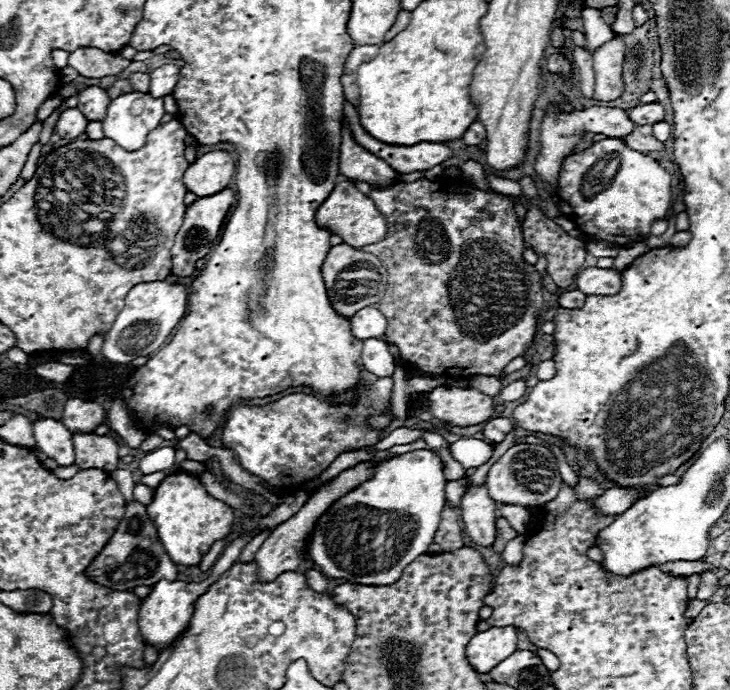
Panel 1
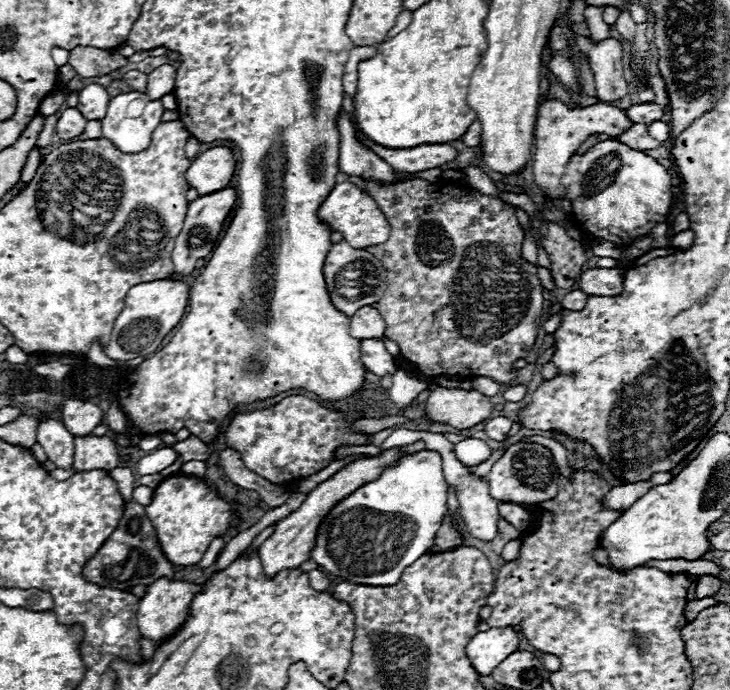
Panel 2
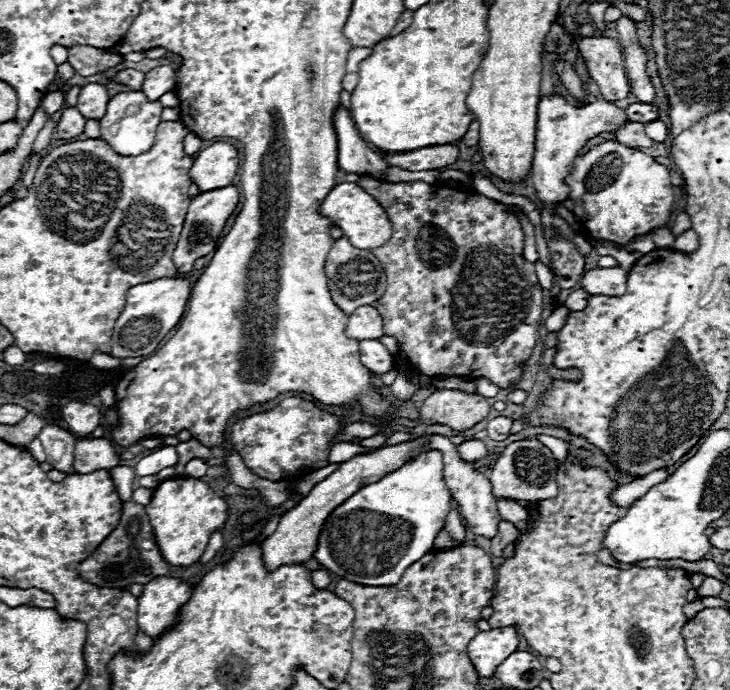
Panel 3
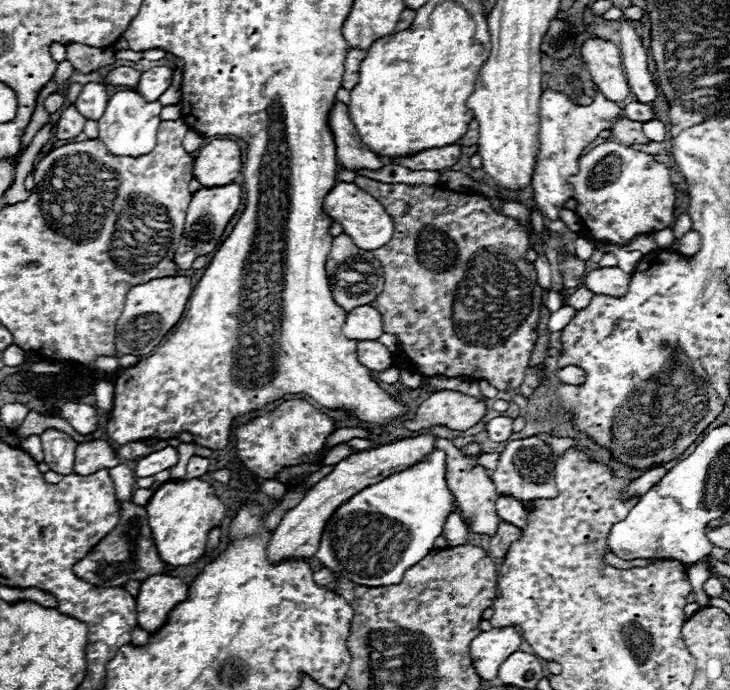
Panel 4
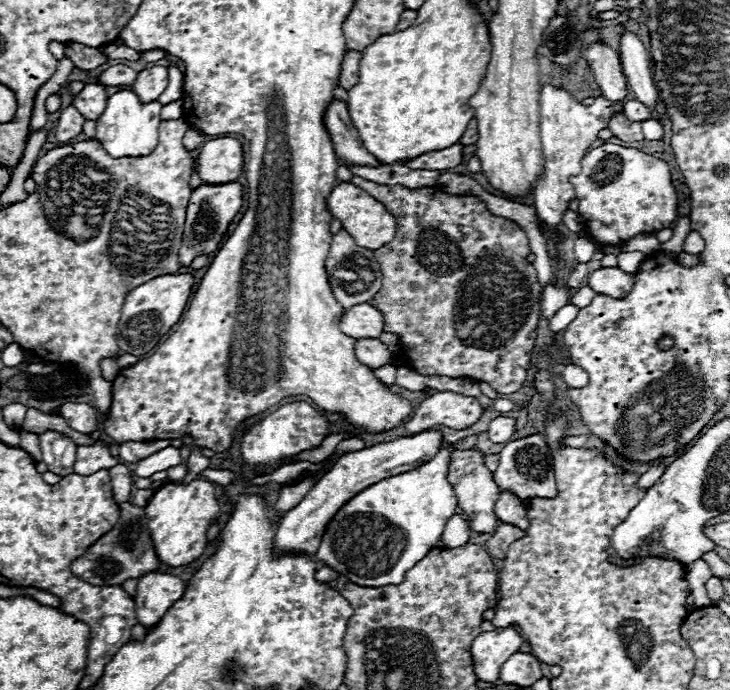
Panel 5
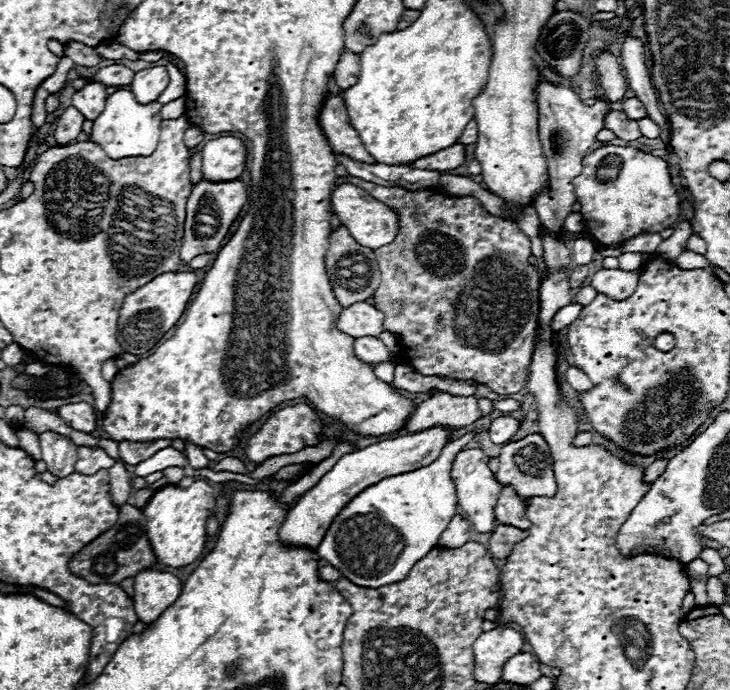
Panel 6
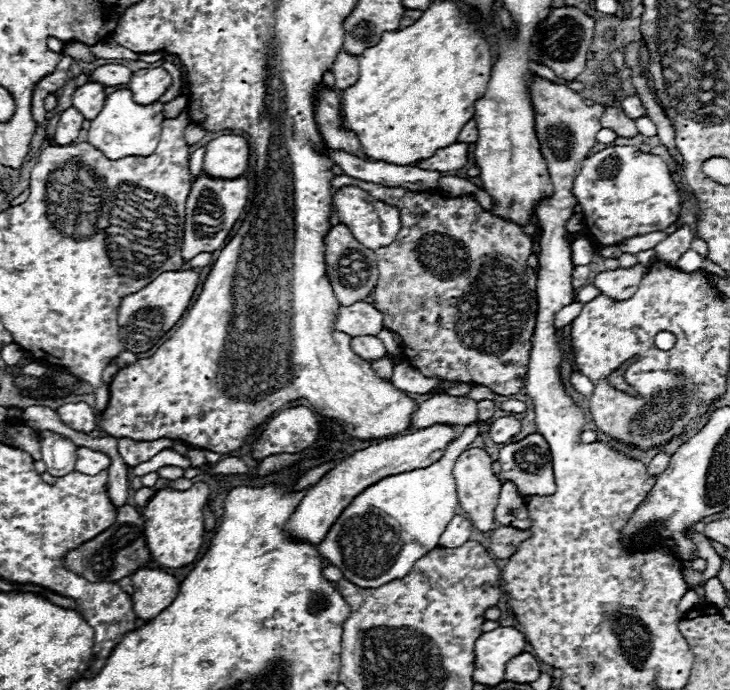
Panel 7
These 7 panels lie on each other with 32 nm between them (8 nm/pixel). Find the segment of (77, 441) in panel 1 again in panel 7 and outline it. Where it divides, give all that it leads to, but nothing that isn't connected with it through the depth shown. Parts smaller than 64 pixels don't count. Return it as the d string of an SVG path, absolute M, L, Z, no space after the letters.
M80 446L74 470L82 472L82 474L88 474L88 476L94 476L94 474L110 468L110 464L112 464L112 460L110 460L108 454L100 452L100 450L90 450L90 448Z

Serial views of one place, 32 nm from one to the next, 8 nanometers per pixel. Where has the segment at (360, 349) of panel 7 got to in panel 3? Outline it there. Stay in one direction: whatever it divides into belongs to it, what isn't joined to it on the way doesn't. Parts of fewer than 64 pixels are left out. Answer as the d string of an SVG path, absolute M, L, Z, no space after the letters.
M360 340L360 362L378 376L394 368L394 358L380 340Z

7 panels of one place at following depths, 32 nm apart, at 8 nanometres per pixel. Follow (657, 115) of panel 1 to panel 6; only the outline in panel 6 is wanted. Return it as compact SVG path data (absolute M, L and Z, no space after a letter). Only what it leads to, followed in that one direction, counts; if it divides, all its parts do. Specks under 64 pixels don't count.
M628 98L622 102L622 112L630 118L630 120L642 120L648 118L648 112L644 108L644 104L638 98Z

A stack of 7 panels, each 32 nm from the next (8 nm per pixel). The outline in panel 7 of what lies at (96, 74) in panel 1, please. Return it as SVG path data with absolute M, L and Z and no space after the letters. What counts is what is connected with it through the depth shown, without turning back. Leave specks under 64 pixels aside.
M70 42L64 50L66 56L74 58L74 60L80 60L80 62L94 62L96 56L90 52L90 48L86 44L80 44L80 42Z

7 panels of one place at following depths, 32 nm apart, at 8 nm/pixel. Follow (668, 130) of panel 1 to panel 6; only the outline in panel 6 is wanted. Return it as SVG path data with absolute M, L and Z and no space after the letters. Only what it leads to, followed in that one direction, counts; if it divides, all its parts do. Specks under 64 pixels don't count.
M642 118L638 122L638 126L642 130L642 136L646 136L646 138L658 138L660 136L660 126L650 118Z

